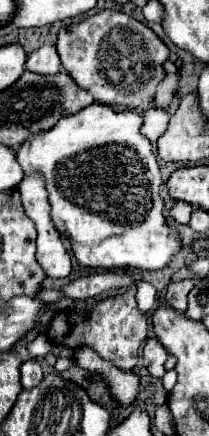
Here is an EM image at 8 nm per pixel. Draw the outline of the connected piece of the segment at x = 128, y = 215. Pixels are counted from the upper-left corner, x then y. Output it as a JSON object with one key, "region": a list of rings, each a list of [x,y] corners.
{"region":[[[92,103],[86,109],[82,109],[80,113],[74,113],[72,117],[62,117],[52,129],[48,131],[40,131],[28,137],[28,141],[24,141],[22,149],[16,153],[18,161],[24,169],[24,173],[32,173],[32,171],[40,171],[46,177],[46,189],[50,195],[50,205],[52,205],[52,219],[56,229],[70,241],[72,245],[72,253],[74,257],[86,265],[86,267],[100,267],[100,269],[136,269],[136,271],[158,271],[162,267],[166,267],[172,261],[172,255],[176,255],[178,251],[182,251],[182,243],[178,239],[178,231],[174,229],[172,223],[168,223],[166,215],[164,215],[164,201],[160,199],[160,187],[162,187],[162,177],[158,171],[158,163],[156,163],[156,155],[152,153],[152,143],[140,133],[144,119],[140,115],[140,111],[136,109],[116,109],[112,105],[102,105],[102,103]]]}

